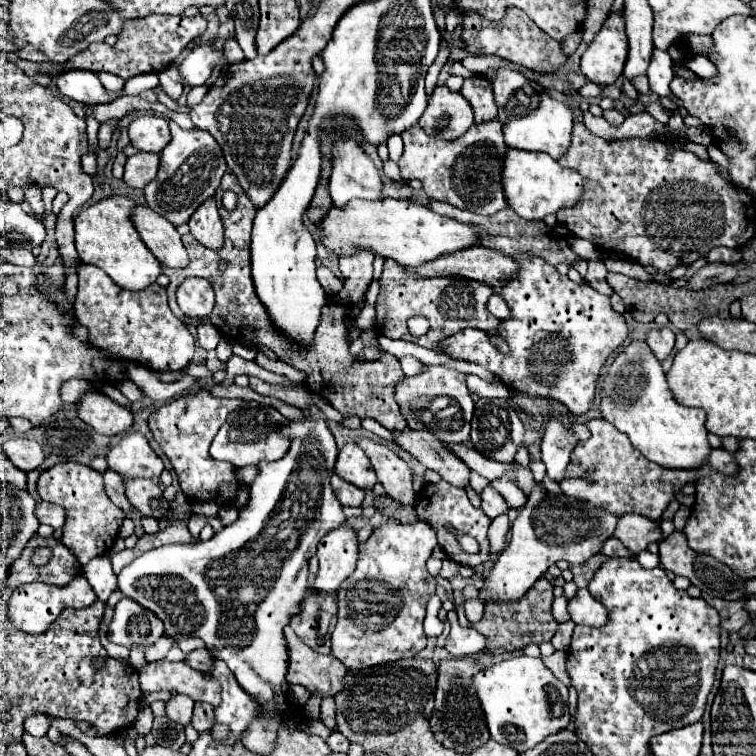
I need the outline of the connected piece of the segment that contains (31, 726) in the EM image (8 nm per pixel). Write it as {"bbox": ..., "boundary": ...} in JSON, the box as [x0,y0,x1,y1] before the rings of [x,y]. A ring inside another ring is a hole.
{"bbox":[25,715,49,737],"boundary":[[[33,715],[25,721],[25,731],[35,735],[35,737],[43,737],[49,729],[49,717],[47,715]]]}

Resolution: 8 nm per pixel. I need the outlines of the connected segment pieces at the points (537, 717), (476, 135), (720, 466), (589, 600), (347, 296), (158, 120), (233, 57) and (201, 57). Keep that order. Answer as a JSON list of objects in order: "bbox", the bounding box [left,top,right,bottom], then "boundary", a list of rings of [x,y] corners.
[{"bbox":[473,655,569,753],"boundary":[[[519,655],[519,657],[505,659],[501,663],[495,663],[491,667],[485,667],[473,675],[473,685],[477,689],[477,699],[487,719],[491,739],[495,739],[497,743],[509,745],[519,753],[533,749],[547,735],[557,733],[559,729],[565,729],[569,725],[567,709],[563,711],[561,717],[551,715],[549,695],[543,689],[555,687],[561,695],[563,705],[567,705],[567,687],[545,667],[541,657]]]},{"bbox":[399,119,509,215],"boundary":[[[497,119],[477,123],[455,141],[429,137],[419,125],[401,133],[405,151],[399,159],[399,169],[405,181],[419,179],[423,191],[437,201],[451,203],[453,207],[467,209],[479,215],[495,215],[507,209],[503,193],[503,159],[509,151],[503,141],[503,127]]]},{"bbox":[703,449,737,475],"boundary":[[[711,449],[709,457],[703,465],[711,465],[713,469],[727,473],[727,475],[735,475],[735,471],[737,471],[737,465],[735,465],[731,453],[727,453],[725,449]]]},{"bbox":[569,589,609,627],"boundary":[[[589,589],[577,591],[577,595],[569,601],[569,613],[573,623],[587,627],[603,627],[609,619],[607,609],[589,593]]]},{"bbox":[337,251,373,303],"boundary":[[[361,251],[351,257],[339,259],[339,269],[343,273],[343,289],[337,293],[337,297],[343,297],[343,301],[357,303],[365,299],[367,285],[373,279],[373,253]]]},{"bbox":[127,115,169,153],"boundary":[[[141,115],[135,117],[129,127],[127,127],[131,143],[139,151],[149,151],[149,153],[161,153],[163,147],[169,143],[169,127],[163,117],[155,115]]]},{"bbox":[223,37,245,63],"boundary":[[[231,37],[231,39],[225,41],[223,51],[225,51],[225,57],[227,57],[229,63],[239,63],[239,61],[245,59],[245,55],[243,55],[243,51],[239,49],[239,43],[235,41],[235,37]]]},{"bbox":[177,45,223,87],"boundary":[[[199,45],[183,59],[181,65],[177,65],[177,69],[179,69],[181,81],[187,87],[199,87],[199,85],[205,85],[211,71],[221,63],[223,63],[221,55],[215,53],[211,45]]]}]

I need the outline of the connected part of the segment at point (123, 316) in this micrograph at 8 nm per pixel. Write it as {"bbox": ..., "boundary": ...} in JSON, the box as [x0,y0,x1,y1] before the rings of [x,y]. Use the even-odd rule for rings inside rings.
{"bbox":[75,265,195,371],"boundary":[[[79,265],[77,275],[79,275],[79,287],[77,287],[77,299],[75,299],[75,307],[77,307],[75,317],[79,319],[83,327],[89,329],[89,341],[95,347],[107,351],[111,357],[131,359],[153,371],[177,371],[189,365],[189,361],[193,359],[193,351],[195,351],[195,337],[189,333],[185,323],[181,323],[169,309],[165,287],[153,283],[147,289],[133,293],[133,291],[117,287],[107,277],[107,273],[91,265]]]}

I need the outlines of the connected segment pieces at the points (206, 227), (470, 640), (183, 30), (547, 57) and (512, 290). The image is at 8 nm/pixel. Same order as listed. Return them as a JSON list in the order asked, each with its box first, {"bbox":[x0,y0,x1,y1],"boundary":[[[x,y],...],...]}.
[{"bbox":[189,197,223,251],"boundary":[[[213,197],[203,201],[203,205],[199,205],[199,209],[195,209],[195,213],[191,215],[189,227],[191,227],[191,233],[195,235],[195,239],[201,245],[205,245],[213,251],[221,249],[221,245],[223,245],[223,225],[221,225]]]},{"bbox":[445,619,487,657],"boundary":[[[453,619],[451,625],[451,633],[445,641],[445,649],[453,655],[453,657],[463,657],[463,655],[475,655],[481,653],[487,647],[487,637],[481,637],[481,633],[477,633],[473,627],[459,627],[459,623]]]},{"bbox":[37,15,207,79],"boundary":[[[151,15],[151,17],[143,17],[143,19],[131,19],[125,23],[123,33],[117,37],[117,43],[113,47],[109,47],[107,43],[91,43],[85,51],[77,53],[75,57],[71,57],[71,61],[67,61],[63,67],[55,67],[49,61],[41,61],[37,63],[41,73],[45,73],[47,77],[57,77],[61,71],[69,71],[69,69],[85,69],[85,71],[93,71],[93,73],[115,73],[123,79],[141,75],[141,73],[159,73],[163,67],[169,67],[171,63],[175,63],[175,59],[181,55],[181,51],[195,41],[197,37],[201,37],[207,29],[207,21],[201,15],[195,17],[185,17],[185,15]]]},{"bbox":[463,7,567,73],"boundary":[[[509,7],[505,17],[497,23],[487,21],[477,13],[465,15],[463,17],[463,41],[465,41],[465,47],[469,49],[469,53],[481,51],[483,55],[499,55],[503,59],[509,59],[513,63],[525,65],[525,67],[541,71],[541,73],[555,73],[567,61],[567,55],[563,53],[561,45],[557,41],[553,41],[543,29],[539,29],[535,25],[535,21],[531,21],[527,17],[527,13],[517,7]]]},{"bbox":[443,255,627,415],"boundary":[[[515,255],[515,259],[521,263],[521,271],[499,291],[511,307],[511,317],[499,325],[509,353],[503,355],[491,345],[489,335],[477,329],[463,329],[443,341],[443,347],[451,359],[465,359],[489,369],[517,393],[555,399],[573,415],[583,415],[593,405],[595,383],[607,357],[627,337],[627,323],[621,313],[613,311],[609,297],[587,283],[573,283],[541,257]]]}]

